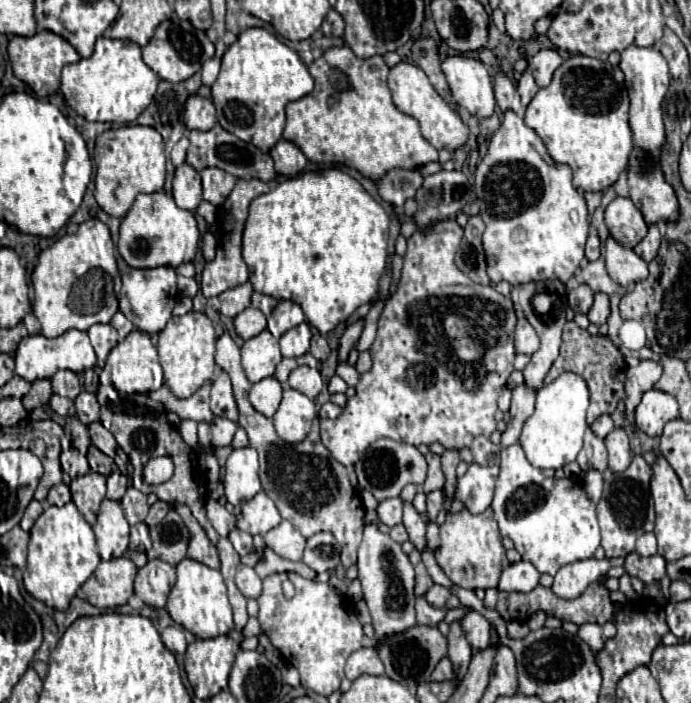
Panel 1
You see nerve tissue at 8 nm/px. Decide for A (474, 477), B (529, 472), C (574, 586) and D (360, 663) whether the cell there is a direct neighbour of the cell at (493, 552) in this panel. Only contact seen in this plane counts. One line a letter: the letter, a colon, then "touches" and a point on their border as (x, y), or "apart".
A: touches (475, 513)
B: touches (495, 521)
C: apart
D: apart

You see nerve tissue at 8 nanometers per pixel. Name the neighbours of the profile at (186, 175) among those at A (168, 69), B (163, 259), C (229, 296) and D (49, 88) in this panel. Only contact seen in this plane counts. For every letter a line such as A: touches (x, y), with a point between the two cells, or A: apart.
A: apart
B: touches (180, 207)
C: apart
D: apart

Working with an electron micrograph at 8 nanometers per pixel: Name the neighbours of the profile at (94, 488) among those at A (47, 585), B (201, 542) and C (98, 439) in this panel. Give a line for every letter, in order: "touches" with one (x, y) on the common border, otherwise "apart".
A: touches (80, 512)
B: apart
C: apart

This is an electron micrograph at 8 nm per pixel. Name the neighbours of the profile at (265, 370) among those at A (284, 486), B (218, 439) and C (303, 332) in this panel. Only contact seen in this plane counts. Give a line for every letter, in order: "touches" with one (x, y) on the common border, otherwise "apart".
A: touches (243, 367)
B: apart
C: touches (279, 348)

